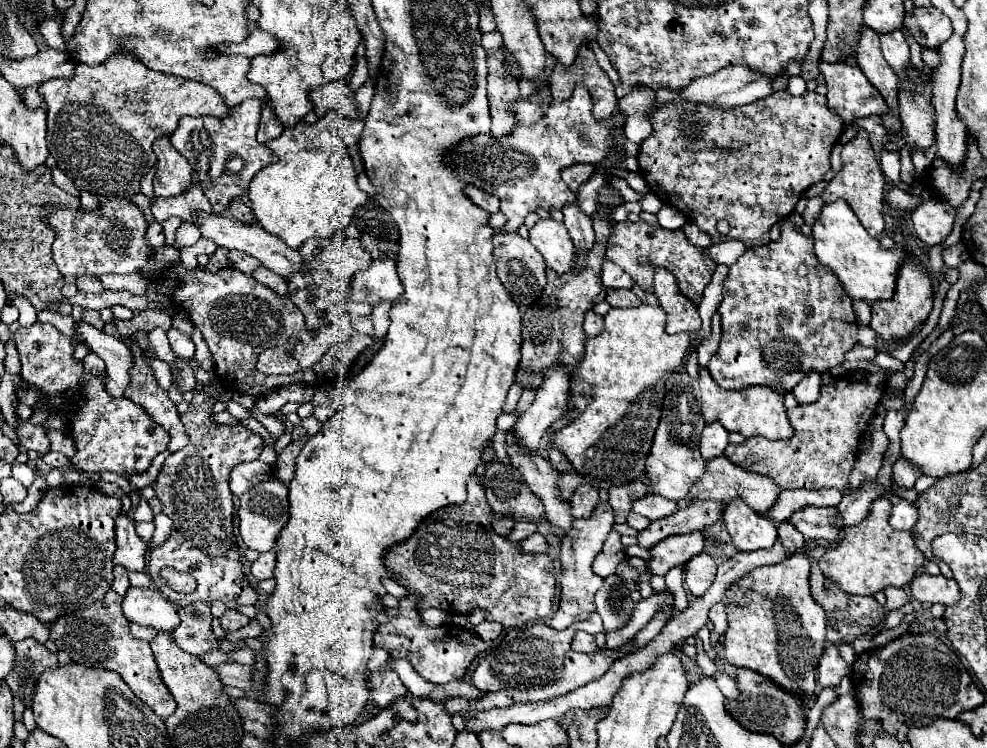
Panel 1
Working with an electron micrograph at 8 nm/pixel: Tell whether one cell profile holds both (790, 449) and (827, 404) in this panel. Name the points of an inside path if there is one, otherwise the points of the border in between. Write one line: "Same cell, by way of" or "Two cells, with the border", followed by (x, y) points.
Same cell, by way of (789, 456), (830, 455), (843, 426)

